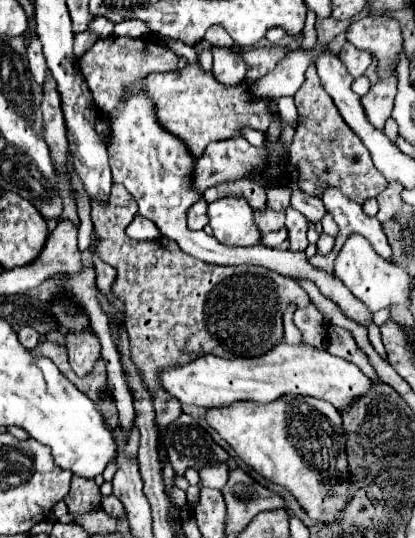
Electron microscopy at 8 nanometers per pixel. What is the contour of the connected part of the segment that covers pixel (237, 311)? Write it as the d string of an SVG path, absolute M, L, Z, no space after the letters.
M113 184L107 202L91 200L91 218L95 226L95 252L97 256L117 270L115 284L111 286L111 296L125 304L125 332L129 336L131 360L139 370L143 384L151 394L161 398L171 398L159 384L157 374L165 366L185 364L203 354L215 354L227 360L235 358L255 358L269 352L275 344L283 340L283 314L289 304L297 308L307 308L311 304L309 294L293 278L271 272L263 266L215 266L193 256L187 256L169 238L137 242L127 238L125 228L138 214L138 206L123 184Z

